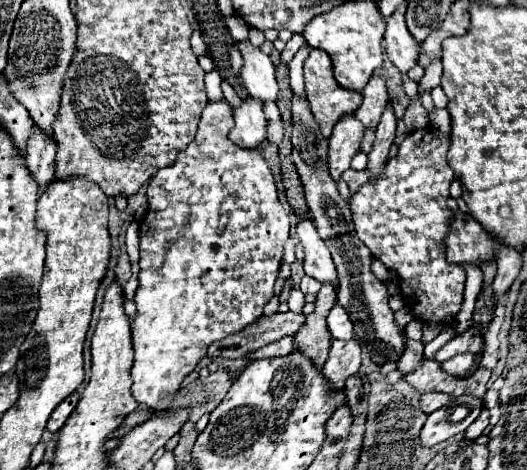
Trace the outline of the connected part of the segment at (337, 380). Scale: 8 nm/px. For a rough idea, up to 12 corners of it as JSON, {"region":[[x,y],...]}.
{"region":[[333,340],[321,370],[333,390],[359,372],[357,340]]}

